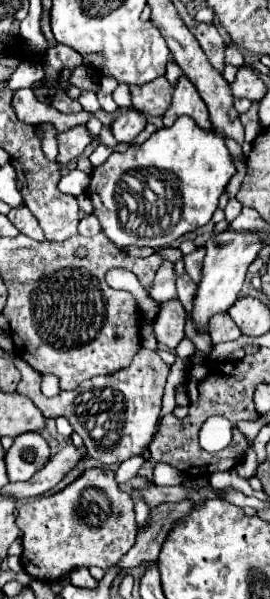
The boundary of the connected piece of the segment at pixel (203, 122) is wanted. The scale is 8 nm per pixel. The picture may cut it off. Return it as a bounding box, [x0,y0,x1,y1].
[163,76,213,130]

